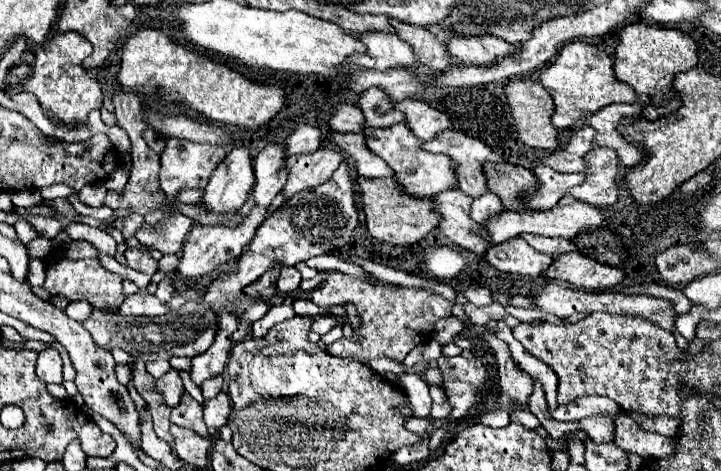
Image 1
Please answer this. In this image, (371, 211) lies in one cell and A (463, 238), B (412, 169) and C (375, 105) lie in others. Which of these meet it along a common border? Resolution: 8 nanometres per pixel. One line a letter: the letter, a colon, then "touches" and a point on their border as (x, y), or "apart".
A: touches (435, 211)
B: touches (406, 192)
C: apart

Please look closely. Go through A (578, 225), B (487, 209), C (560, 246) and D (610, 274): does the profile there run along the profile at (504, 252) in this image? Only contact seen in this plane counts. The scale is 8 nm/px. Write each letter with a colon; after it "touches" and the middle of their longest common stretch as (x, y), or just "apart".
A: touches (506, 241)
B: apart
C: touches (536, 249)
D: touches (548, 267)

